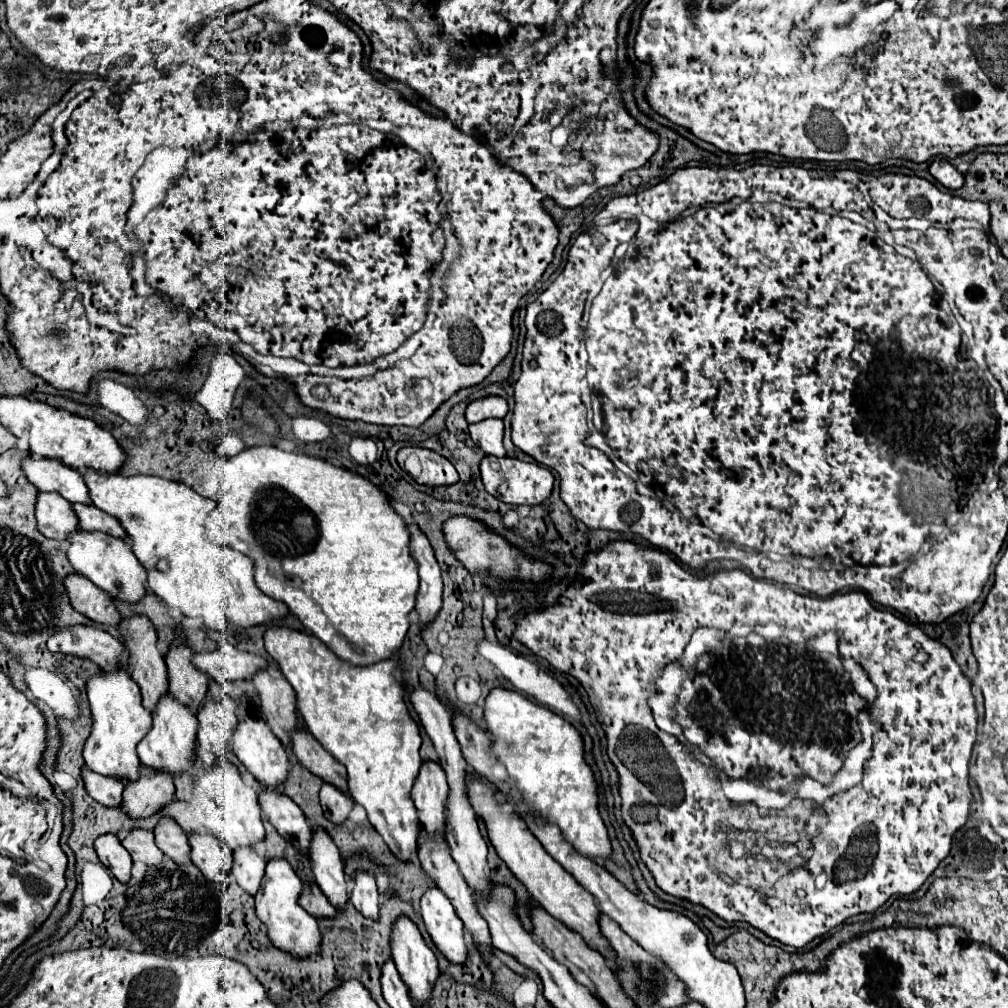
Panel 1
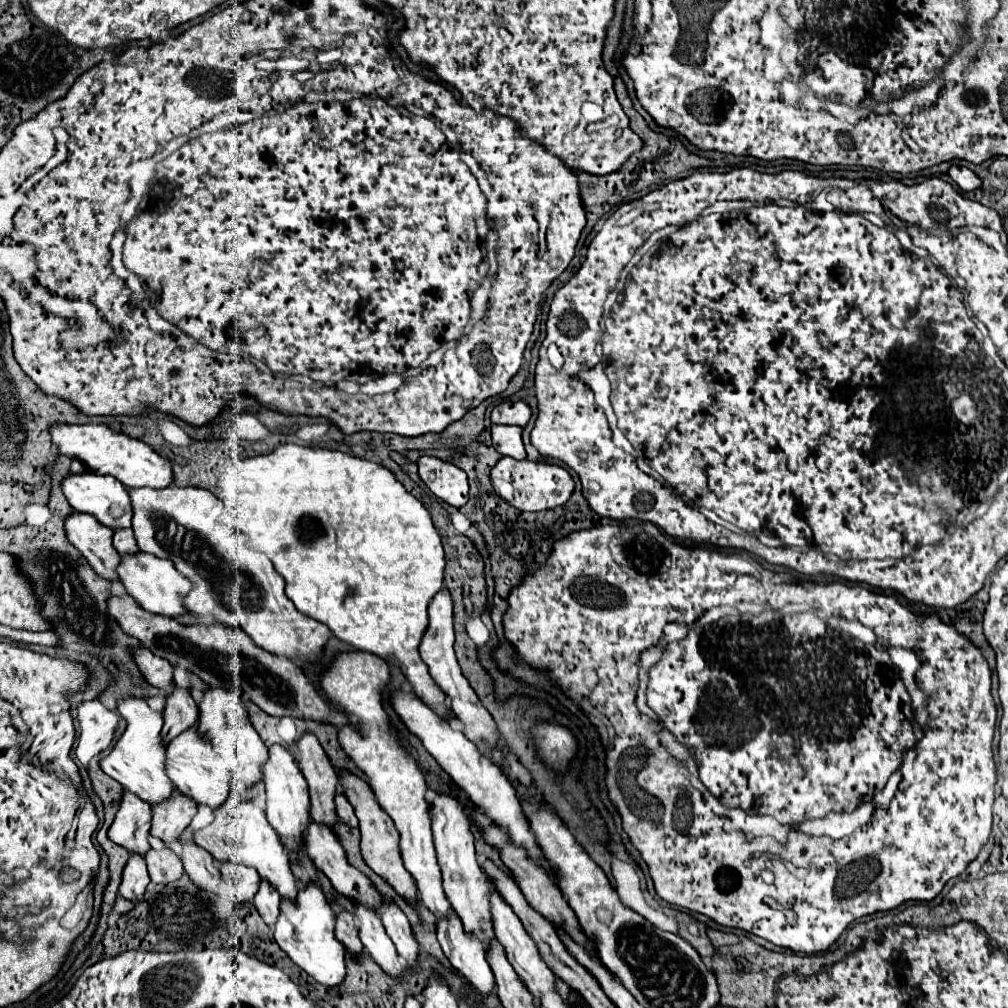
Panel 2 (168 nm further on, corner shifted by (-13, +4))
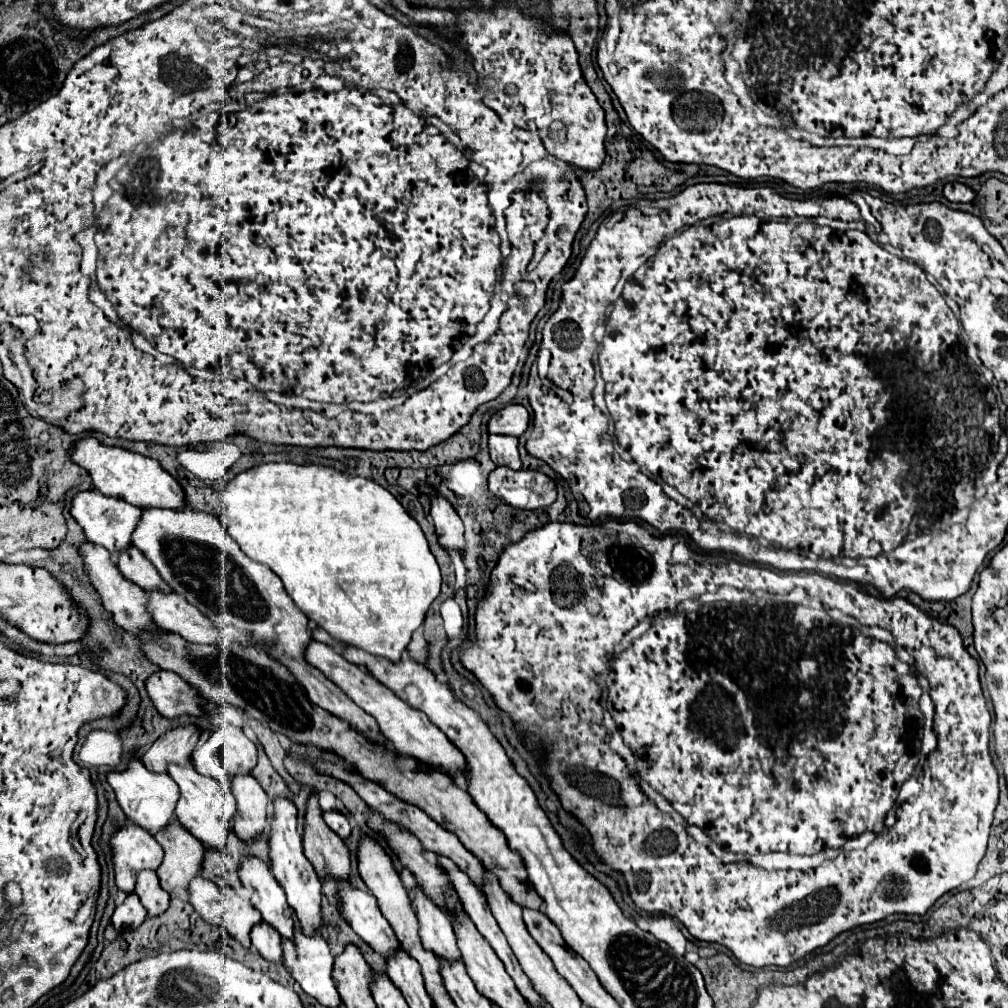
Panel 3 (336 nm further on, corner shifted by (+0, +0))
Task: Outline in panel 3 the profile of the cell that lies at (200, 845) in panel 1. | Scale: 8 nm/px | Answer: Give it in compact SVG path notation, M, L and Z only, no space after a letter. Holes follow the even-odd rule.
M220 888L220 892L224 894L224 904L226 904L226 930L228 934L238 940L244 948L250 948L250 932L256 924L262 922L260 912L256 912L256 908L248 902L242 900L234 888Z

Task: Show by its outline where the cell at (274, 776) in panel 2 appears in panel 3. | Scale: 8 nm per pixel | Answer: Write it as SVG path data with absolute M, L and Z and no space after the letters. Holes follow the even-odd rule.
M276 798L274 800L274 814L270 816L270 856L272 856L272 874L278 880L278 884L284 888L288 896L288 904L294 908L300 930L306 936L312 936L322 930L324 920L322 920L322 882L316 876L312 864L302 852L302 836L298 832L298 822L296 822L296 808L294 802L288 798Z

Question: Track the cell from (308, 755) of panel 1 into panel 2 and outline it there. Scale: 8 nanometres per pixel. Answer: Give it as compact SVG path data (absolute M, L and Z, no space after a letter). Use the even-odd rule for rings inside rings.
M337 772L339 776L339 784L343 786L345 796L351 800L351 806L355 808L355 814L359 818L359 828L361 828L361 854L363 860L371 866L373 872L377 872L381 878L385 878L401 896L405 896L407 900L415 900L417 898L417 886L413 884L413 876L407 872L407 868L401 862L401 854L399 854L399 846L397 846L397 830L393 826L391 816L379 806L379 802L375 800L373 790L369 788L369 784L359 778L353 772Z

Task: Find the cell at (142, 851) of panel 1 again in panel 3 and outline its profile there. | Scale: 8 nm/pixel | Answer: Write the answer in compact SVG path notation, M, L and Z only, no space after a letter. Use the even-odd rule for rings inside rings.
M140 872L136 882L136 894L140 896L142 906L146 908L146 914L150 918L160 916L168 910L168 896L164 896L164 890L160 888L160 880L156 872Z

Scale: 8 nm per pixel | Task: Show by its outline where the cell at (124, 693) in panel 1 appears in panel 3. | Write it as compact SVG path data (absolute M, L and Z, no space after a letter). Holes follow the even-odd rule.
M132 758L126 764L126 770L108 774L108 782L114 788L116 800L118 800L120 808L124 810L124 814L128 816L128 820L132 820L136 826L148 830L150 834L160 832L176 818L174 808L176 808L176 802L180 800L180 788L168 774L152 774L144 768L142 762Z

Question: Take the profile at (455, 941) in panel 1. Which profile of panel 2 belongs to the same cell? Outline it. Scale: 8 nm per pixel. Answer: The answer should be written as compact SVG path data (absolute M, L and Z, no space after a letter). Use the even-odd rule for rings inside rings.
M455 910L437 922L437 940L451 966L461 972L479 992L487 994L493 990L495 980L485 958L485 948L473 932L463 928L463 922Z

